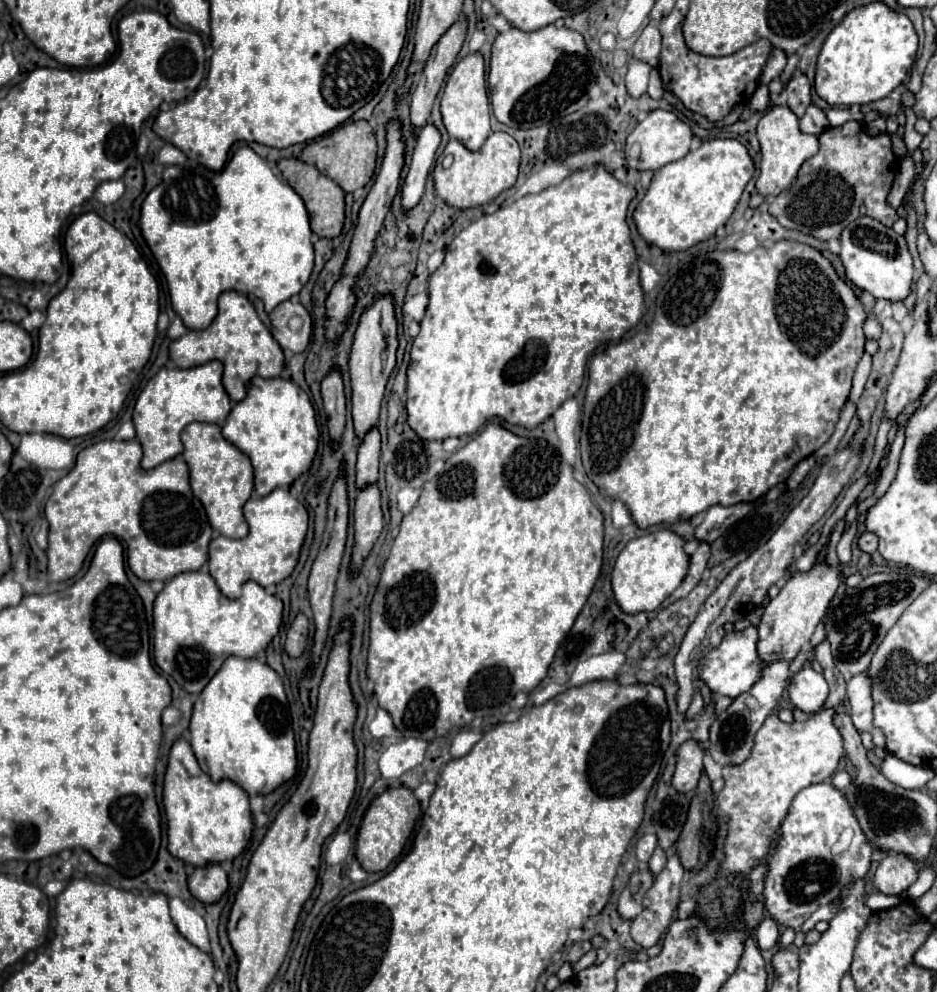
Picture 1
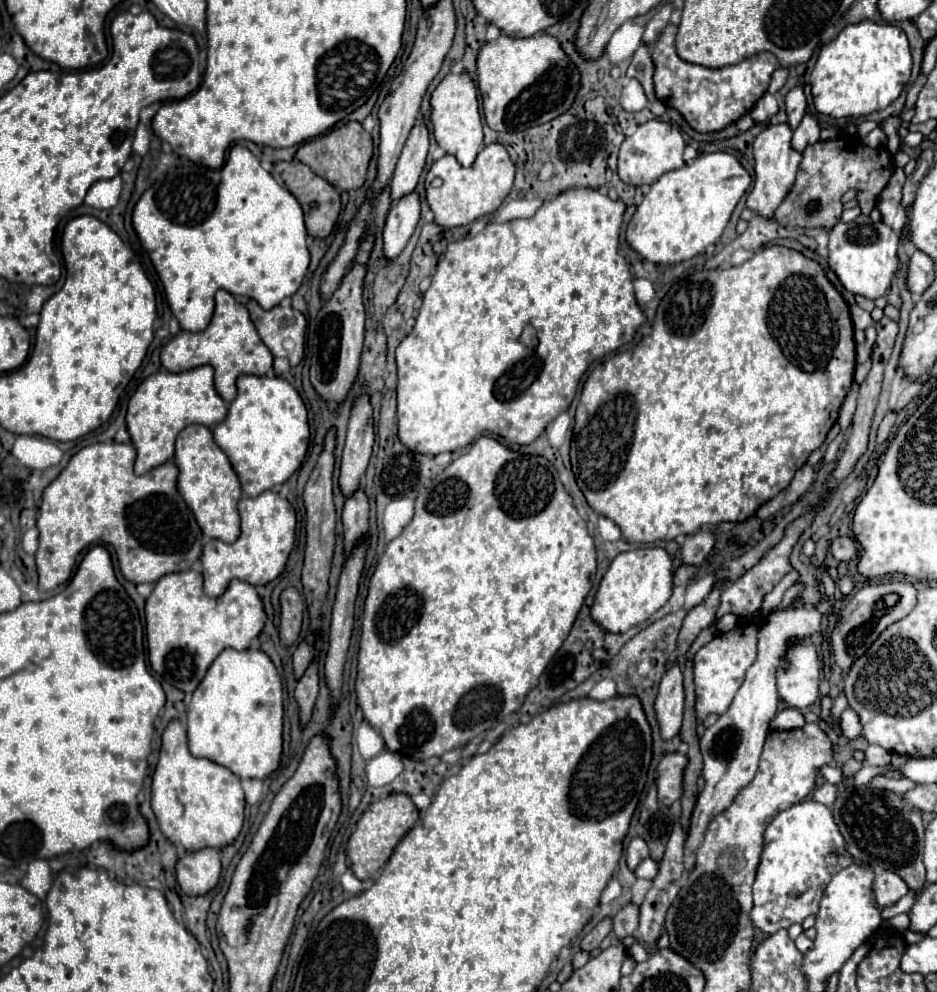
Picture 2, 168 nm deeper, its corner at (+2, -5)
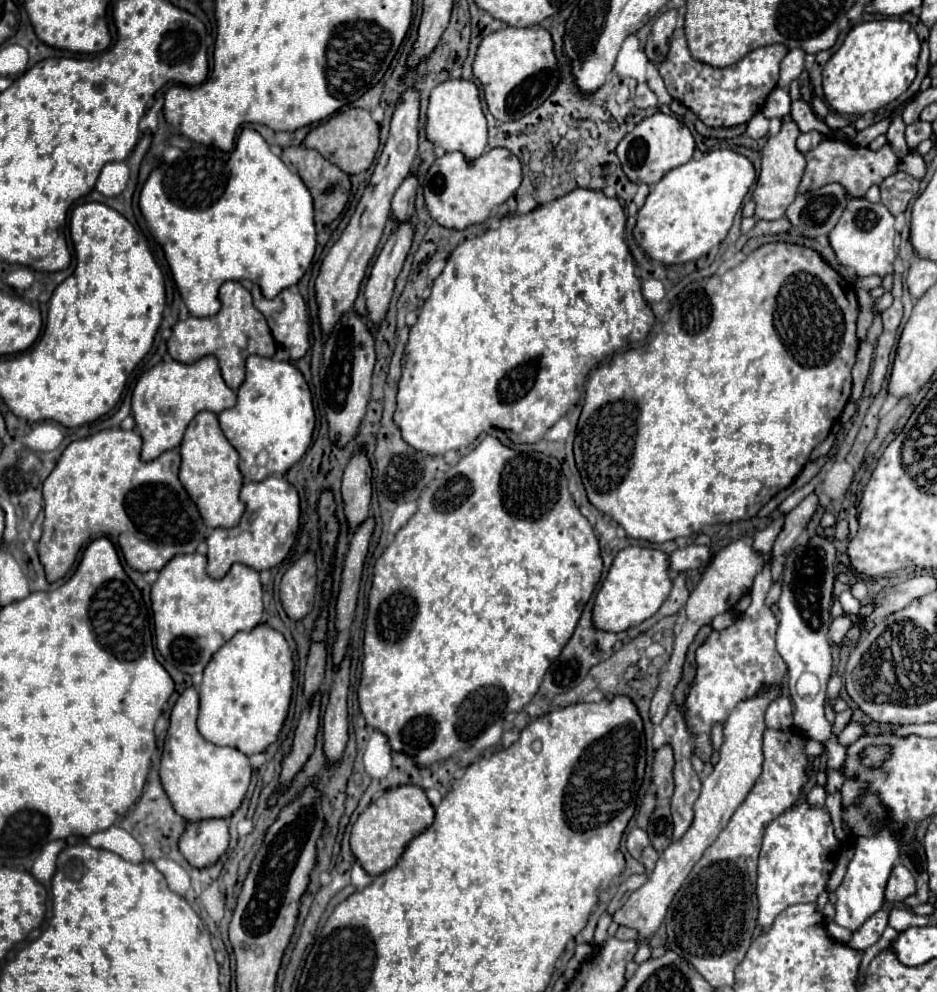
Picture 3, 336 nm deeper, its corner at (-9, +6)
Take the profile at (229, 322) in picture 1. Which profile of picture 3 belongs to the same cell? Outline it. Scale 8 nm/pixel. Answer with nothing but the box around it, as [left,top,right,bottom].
[167,281,275,391]

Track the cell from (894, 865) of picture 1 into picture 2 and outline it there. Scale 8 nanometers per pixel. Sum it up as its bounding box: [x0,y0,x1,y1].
[874,872,908,906]

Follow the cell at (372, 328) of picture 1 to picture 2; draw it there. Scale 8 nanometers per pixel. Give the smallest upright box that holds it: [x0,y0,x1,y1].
[338,396,374,498]

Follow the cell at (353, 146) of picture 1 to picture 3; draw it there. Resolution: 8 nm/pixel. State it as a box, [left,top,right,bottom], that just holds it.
[303,109,379,175]

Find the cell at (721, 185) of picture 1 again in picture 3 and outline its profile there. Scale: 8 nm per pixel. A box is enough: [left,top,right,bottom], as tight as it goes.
[633,149,753,265]

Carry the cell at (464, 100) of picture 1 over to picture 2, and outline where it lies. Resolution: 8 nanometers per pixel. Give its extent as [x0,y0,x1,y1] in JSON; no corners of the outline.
[430,72,482,166]

